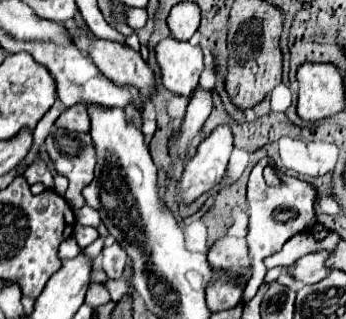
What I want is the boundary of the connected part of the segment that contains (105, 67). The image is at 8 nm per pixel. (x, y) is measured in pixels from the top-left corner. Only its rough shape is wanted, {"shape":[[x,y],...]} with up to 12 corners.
{"shape":[[75,19],[59,23],[73,45],[117,85],[141,89],[145,103],[155,77],[137,51],[99,39]]}

